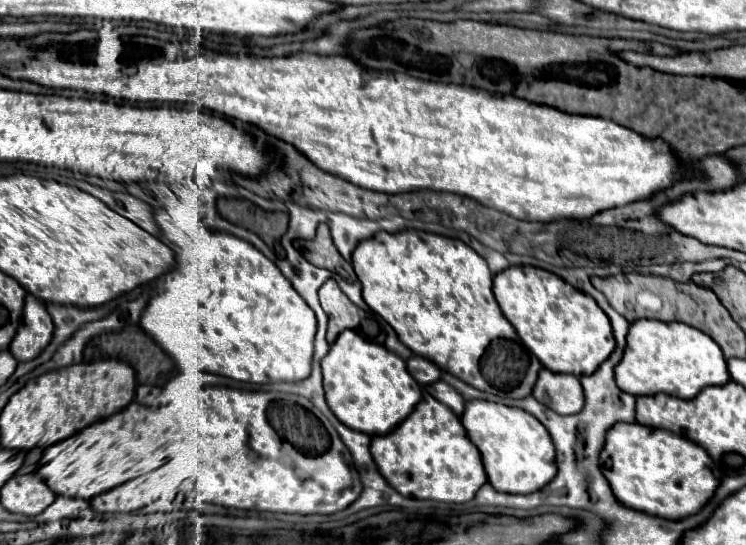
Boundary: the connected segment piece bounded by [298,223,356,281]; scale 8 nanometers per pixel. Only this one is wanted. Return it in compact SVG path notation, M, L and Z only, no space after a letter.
M326 223L318 225L318 233L312 241L300 241L298 247L300 247L300 253L312 265L328 269L328 271L336 271L348 281L356 281L356 273L354 273L352 265L346 259L342 259L340 253L336 253L336 247L332 245L332 237L328 233Z

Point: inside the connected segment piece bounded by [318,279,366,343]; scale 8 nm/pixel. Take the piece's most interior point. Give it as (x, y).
(342, 314)

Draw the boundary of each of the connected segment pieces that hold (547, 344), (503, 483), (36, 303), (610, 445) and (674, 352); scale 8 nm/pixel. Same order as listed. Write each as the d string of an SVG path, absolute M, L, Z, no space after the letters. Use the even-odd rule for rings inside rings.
M532 265L508 267L494 277L494 295L524 347L550 371L576 377L590 375L616 347L610 319L598 303L550 271Z
M468 401L462 413L462 425L470 441L480 449L488 481L502 493L534 493L556 475L554 443L544 425L518 407L506 407L492 401Z
M26 295L22 325L10 343L10 353L16 357L16 361L30 361L50 343L52 333L54 325L44 303L32 295Z
M616 423L606 435L600 461L620 503L664 519L684 519L698 513L722 481L722 473L704 447L666 429L640 423Z
M638 319L630 325L624 357L614 371L618 387L636 397L668 393L674 397L692 399L704 387L724 385L730 381L722 349L712 337L686 323L664 323L656 319Z

